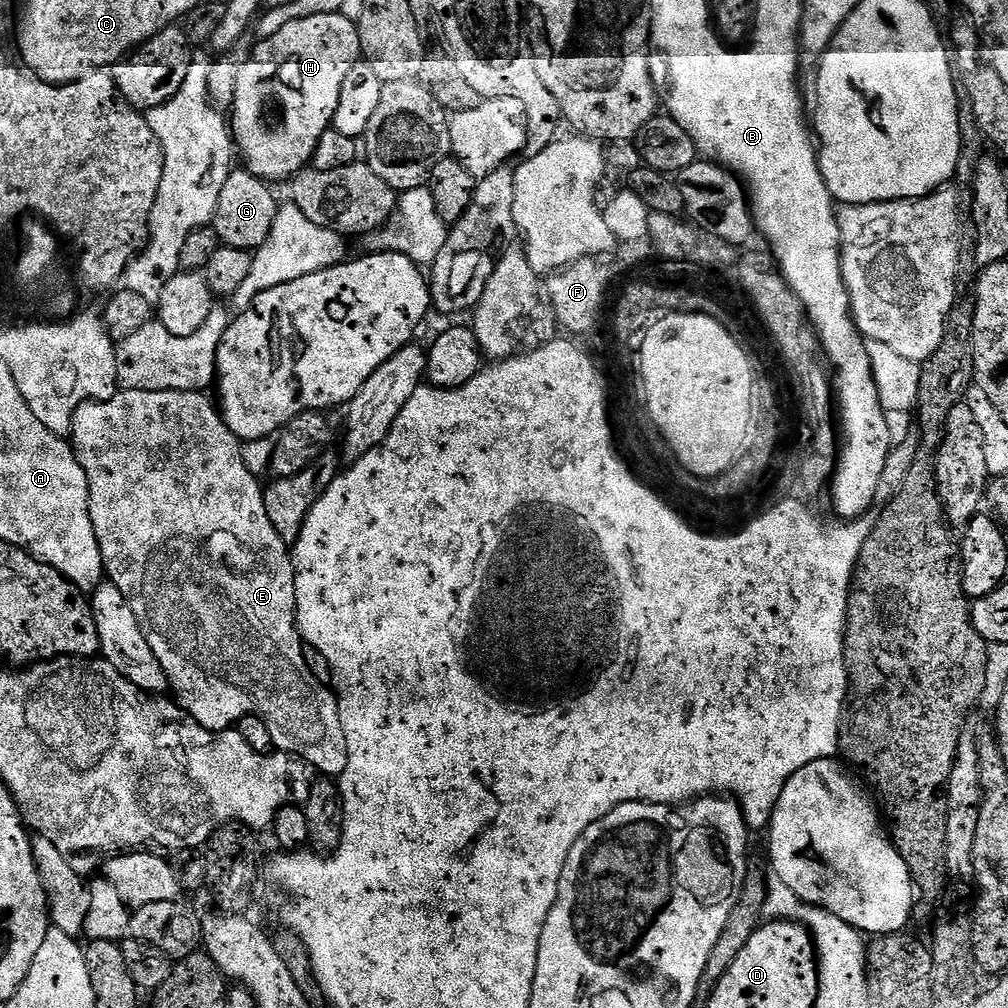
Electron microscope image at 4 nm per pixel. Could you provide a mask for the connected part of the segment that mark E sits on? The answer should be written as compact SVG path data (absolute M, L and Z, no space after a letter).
M130 390L117 391L115 396L111 396L108 400L97 400L78 406L78 410L72 419L72 435L70 443L78 462L82 466L82 470L86 470L86 478L88 479L88 509L90 510L90 518L94 526L94 534L98 538L98 546L100 553L104 559L104 570L107 579L118 586L118 590L122 590L122 594L128 599L128 604L134 610L134 614L138 618L138 626L142 630L142 634L146 638L146 642L150 642L150 650L154 650L154 654L158 658L161 668L168 675L168 685L177 704L185 710L188 715L195 718L201 726L212 732L229 731L234 725L237 725L241 718L251 715L257 715L264 719L266 726L270 729L273 747L284 753L285 755L293 755L297 759L301 759L305 764L311 766L317 773L323 774L328 778L338 778L346 770L346 762L348 761L348 751L346 750L346 734L342 734L342 722L340 721L340 703L335 695L335 691L328 687L323 681L314 678L304 661L305 643L300 639L300 629L296 627L296 568L292 565L292 553L290 545L282 538L278 538L278 530L274 530L274 525L270 522L269 516L266 514L266 502L264 501L264 488L261 481L247 469L243 461L242 442L230 430L230 426L226 426L223 415L215 403L212 404L207 400L208 397L204 392L147 392L146 390Z

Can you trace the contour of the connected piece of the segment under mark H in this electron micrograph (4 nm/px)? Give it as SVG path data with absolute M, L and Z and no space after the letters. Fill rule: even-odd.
M343 11L314 14L298 18L272 36L264 36L253 47L248 64L238 77L238 91L230 113L230 131L235 147L244 155L243 167L265 182L291 181L312 163L318 138L332 127L334 110L338 110L338 94L342 82L350 74L350 66L361 59L360 30L357 21L344 16Z

